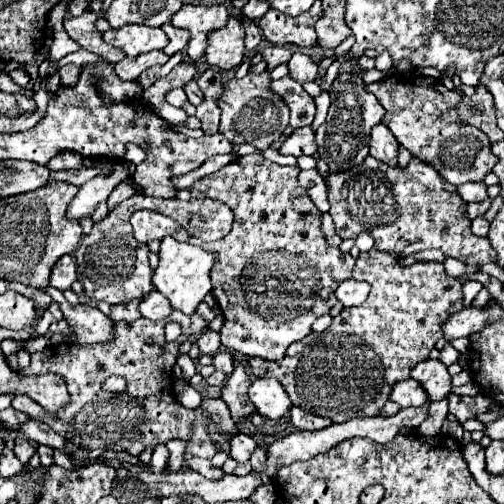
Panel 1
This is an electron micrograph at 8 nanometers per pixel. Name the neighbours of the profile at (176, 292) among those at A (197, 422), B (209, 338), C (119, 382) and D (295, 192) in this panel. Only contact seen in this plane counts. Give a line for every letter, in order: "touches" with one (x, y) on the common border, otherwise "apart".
A: touches (183, 311)
B: apart
C: apart
D: touches (201, 248)

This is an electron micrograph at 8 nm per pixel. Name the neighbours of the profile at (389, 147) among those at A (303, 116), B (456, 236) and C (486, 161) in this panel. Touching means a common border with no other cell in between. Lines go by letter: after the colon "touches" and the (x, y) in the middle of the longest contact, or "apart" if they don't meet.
A: apart
B: touches (381, 161)
C: touches (391, 132)

